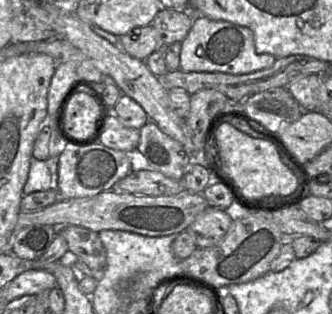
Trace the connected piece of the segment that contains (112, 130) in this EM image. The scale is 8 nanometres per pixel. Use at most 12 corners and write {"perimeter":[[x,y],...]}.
{"perimeter":[[111,113],[100,143],[135,155],[139,130]]}

